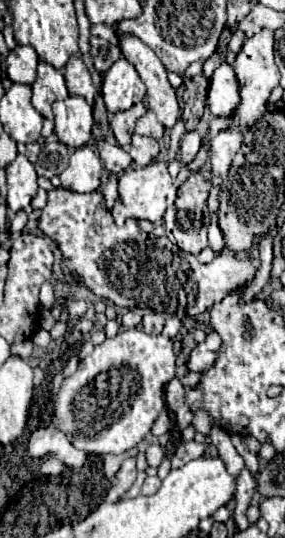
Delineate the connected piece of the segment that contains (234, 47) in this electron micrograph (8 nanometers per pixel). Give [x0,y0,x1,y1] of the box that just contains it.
[225,29,245,63]

